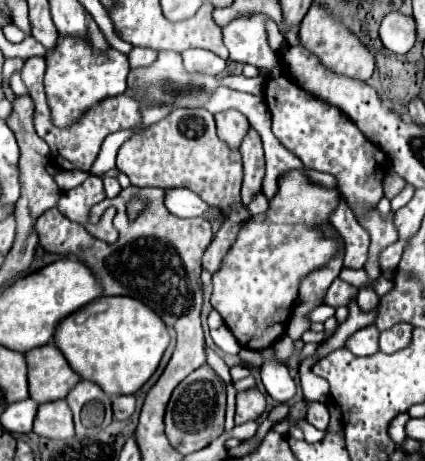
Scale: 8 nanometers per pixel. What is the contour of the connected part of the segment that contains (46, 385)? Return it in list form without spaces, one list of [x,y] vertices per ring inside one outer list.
[[[46,344],[26,352],[30,398],[42,402],[54,402],[66,398],[66,394],[82,380],[68,364],[56,344]]]

